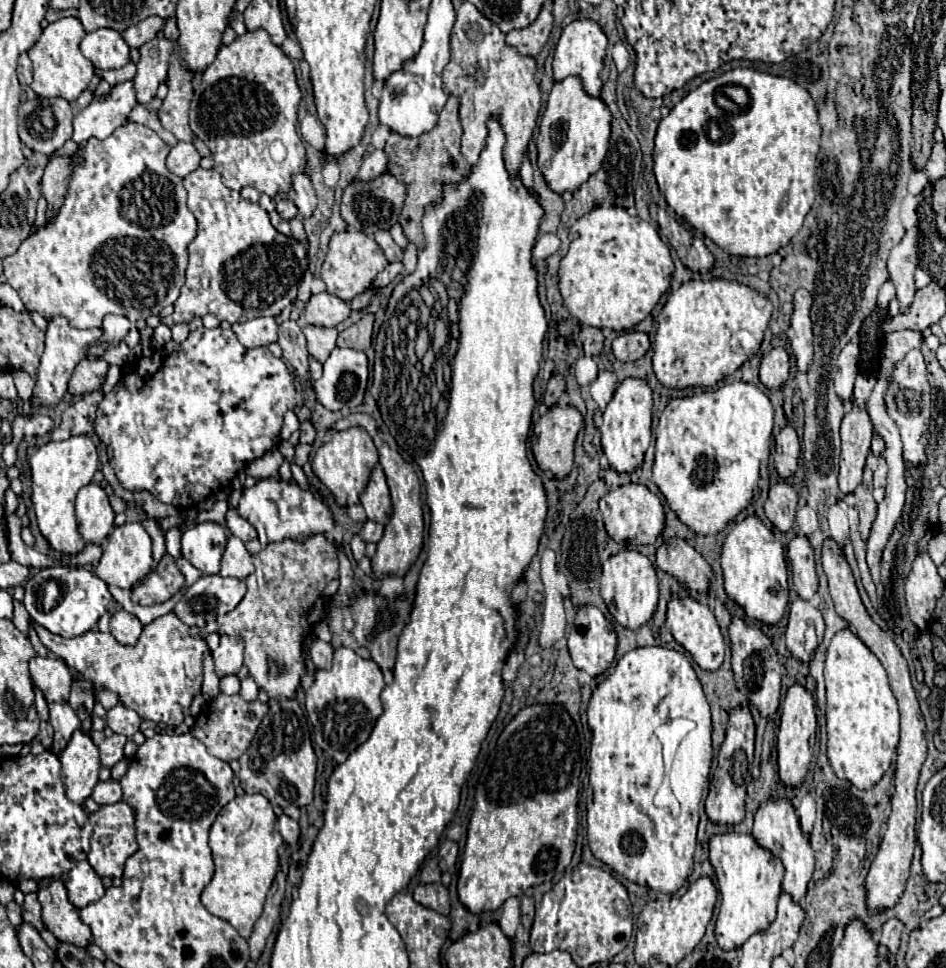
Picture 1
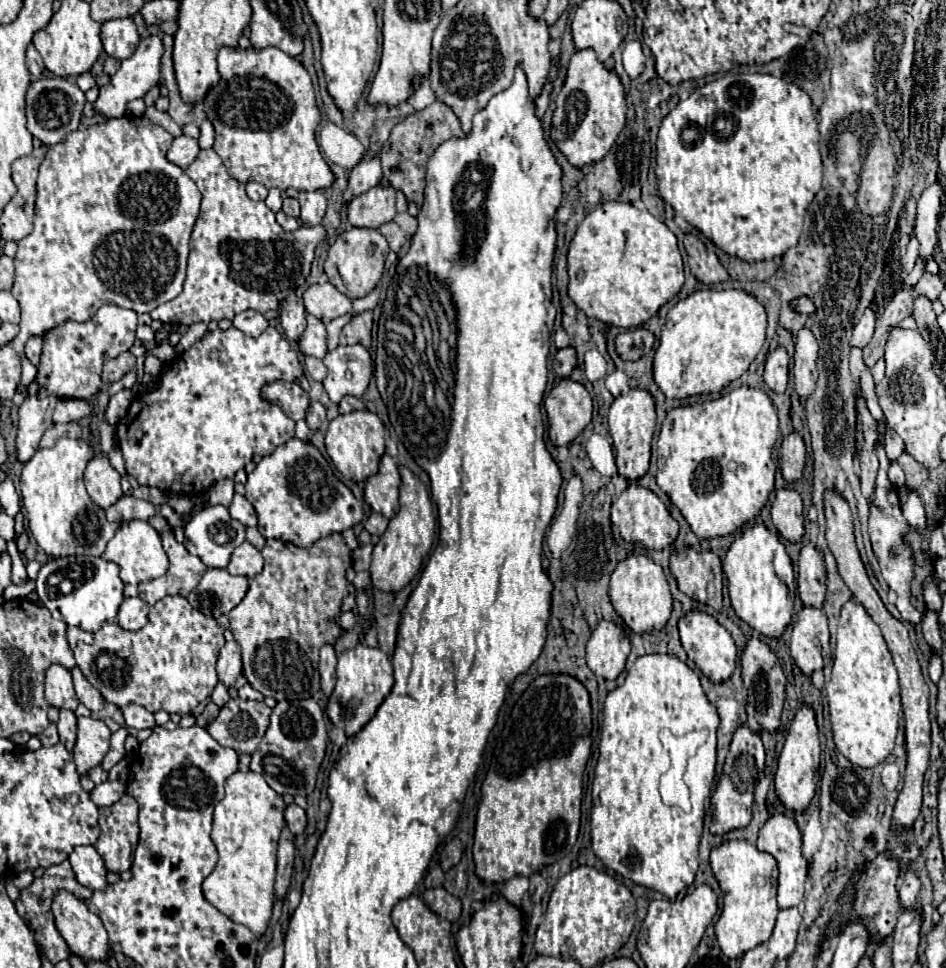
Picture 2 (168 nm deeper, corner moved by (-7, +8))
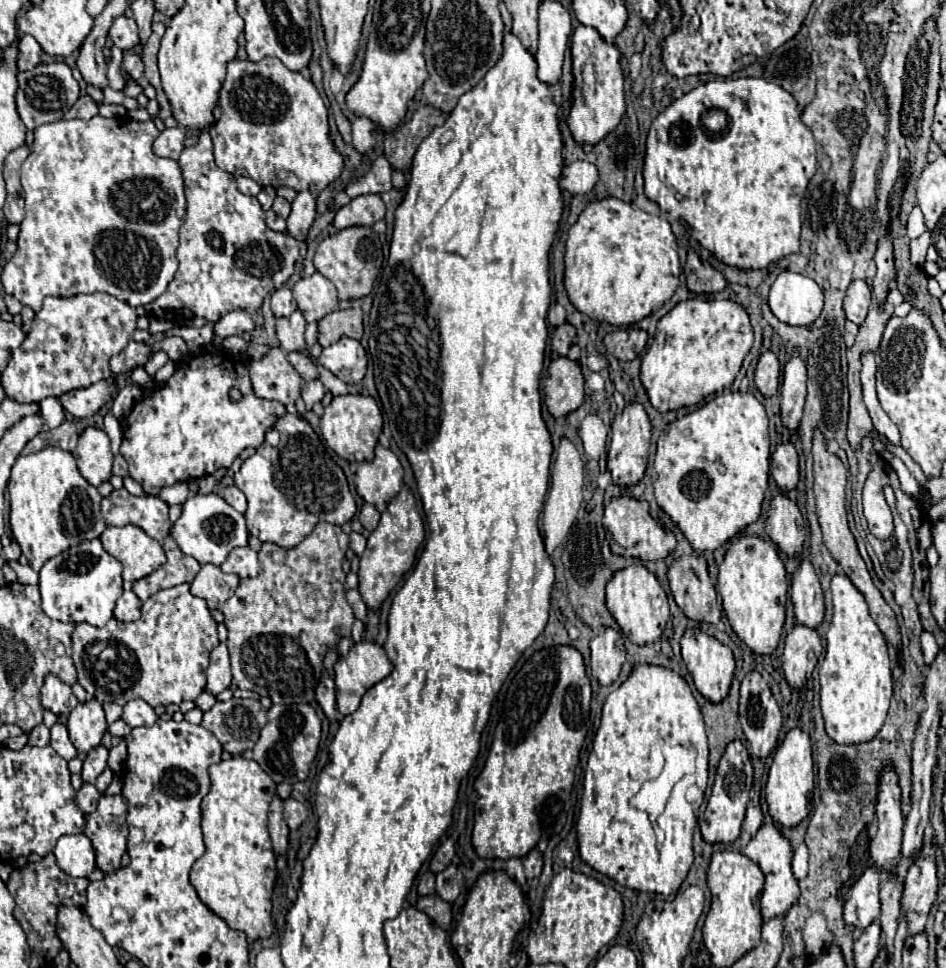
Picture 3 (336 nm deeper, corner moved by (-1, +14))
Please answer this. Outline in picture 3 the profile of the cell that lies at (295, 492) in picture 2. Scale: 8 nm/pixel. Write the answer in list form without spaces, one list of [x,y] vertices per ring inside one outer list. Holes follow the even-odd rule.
[[[292,413],[280,417],[272,433],[266,437],[266,447],[274,447],[274,453],[278,453],[278,487],[274,485],[272,463],[262,455],[264,449],[258,449],[256,455],[248,457],[234,475],[234,485],[248,499],[248,509],[244,515],[250,535],[258,537],[260,541],[270,541],[290,549],[310,535],[320,521],[332,525],[344,525],[352,521],[356,513],[356,501],[348,489],[344,471],[334,463],[324,443],[302,417]]]

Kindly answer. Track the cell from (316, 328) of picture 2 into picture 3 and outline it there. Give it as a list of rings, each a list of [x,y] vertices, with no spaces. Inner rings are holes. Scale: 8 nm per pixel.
[[[294,311],[290,317],[276,319],[276,335],[284,351],[306,349],[304,331],[306,331],[306,319],[300,311]]]

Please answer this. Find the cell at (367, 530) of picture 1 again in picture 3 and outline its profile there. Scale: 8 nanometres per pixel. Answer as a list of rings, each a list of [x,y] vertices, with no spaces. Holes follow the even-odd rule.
[[[364,505],[358,519],[360,519],[360,523],[364,525],[364,529],[374,531],[374,529],[378,527],[378,523],[380,523],[380,513],[376,511],[374,505]]]

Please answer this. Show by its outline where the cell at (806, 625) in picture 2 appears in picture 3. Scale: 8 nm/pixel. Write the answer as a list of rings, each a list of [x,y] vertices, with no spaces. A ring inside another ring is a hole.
[[[794,625],[786,635],[782,653],[782,669],[786,681],[792,687],[802,687],[806,679],[812,675],[820,653],[822,641],[818,631],[806,625]]]

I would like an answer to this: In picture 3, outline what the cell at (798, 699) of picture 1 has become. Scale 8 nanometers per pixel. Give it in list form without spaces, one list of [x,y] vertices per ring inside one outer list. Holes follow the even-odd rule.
[[[796,727],[786,733],[786,739],[776,749],[770,771],[768,771],[766,801],[768,801],[768,811],[770,811],[772,819],[784,827],[798,825],[810,813],[812,791],[814,791],[814,765],[812,765],[810,737],[806,731]]]

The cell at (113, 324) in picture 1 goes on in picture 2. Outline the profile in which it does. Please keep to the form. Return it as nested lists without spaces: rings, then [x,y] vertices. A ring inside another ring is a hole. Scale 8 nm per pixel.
[[[102,305],[88,321],[84,323],[76,323],[76,321],[64,321],[62,325],[56,325],[52,329],[46,331],[44,335],[44,347],[42,347],[42,355],[40,361],[36,365],[38,373],[36,373],[36,397],[60,397],[60,399],[90,399],[92,395],[96,395],[102,389],[102,365],[114,357],[118,357],[120,353],[128,351],[134,345],[136,339],[136,313],[130,309],[122,309],[118,305]]]

